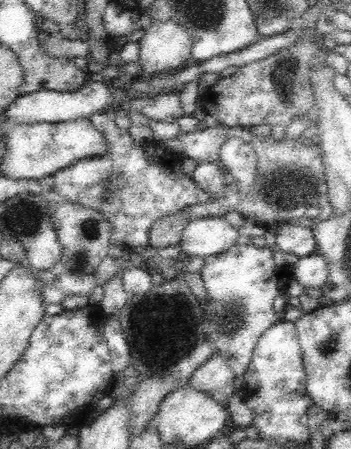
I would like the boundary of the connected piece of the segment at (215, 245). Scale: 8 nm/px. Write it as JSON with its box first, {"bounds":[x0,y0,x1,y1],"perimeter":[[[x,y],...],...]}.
{"bounds":[180,216,237,257],"perimeter":[[[223,216],[191,218],[183,229],[180,247],[184,257],[215,256],[237,242],[237,228]]]}

